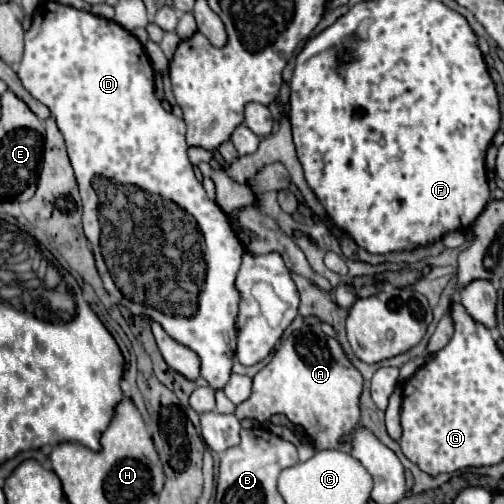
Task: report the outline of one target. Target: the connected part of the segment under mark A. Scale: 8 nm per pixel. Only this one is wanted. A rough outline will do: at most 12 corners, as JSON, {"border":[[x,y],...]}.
{"border":[[307,326],[235,416],[285,414],[315,450],[349,452],[361,374]]}

